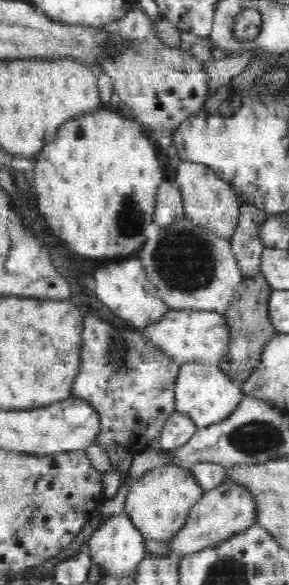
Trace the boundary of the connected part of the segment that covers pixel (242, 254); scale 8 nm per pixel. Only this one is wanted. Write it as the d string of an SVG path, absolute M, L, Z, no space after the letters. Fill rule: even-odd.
M241 205L239 223L229 243L243 277L261 273L262 250L266 246L258 238L258 229L266 219L268 214L261 208Z

